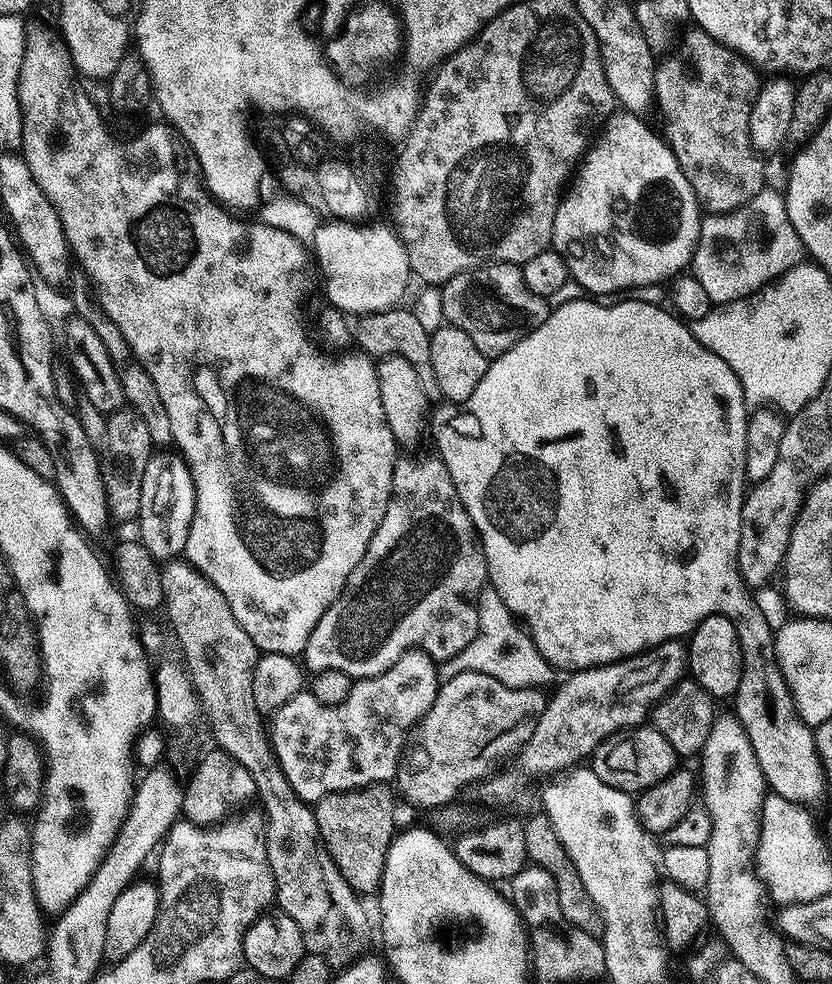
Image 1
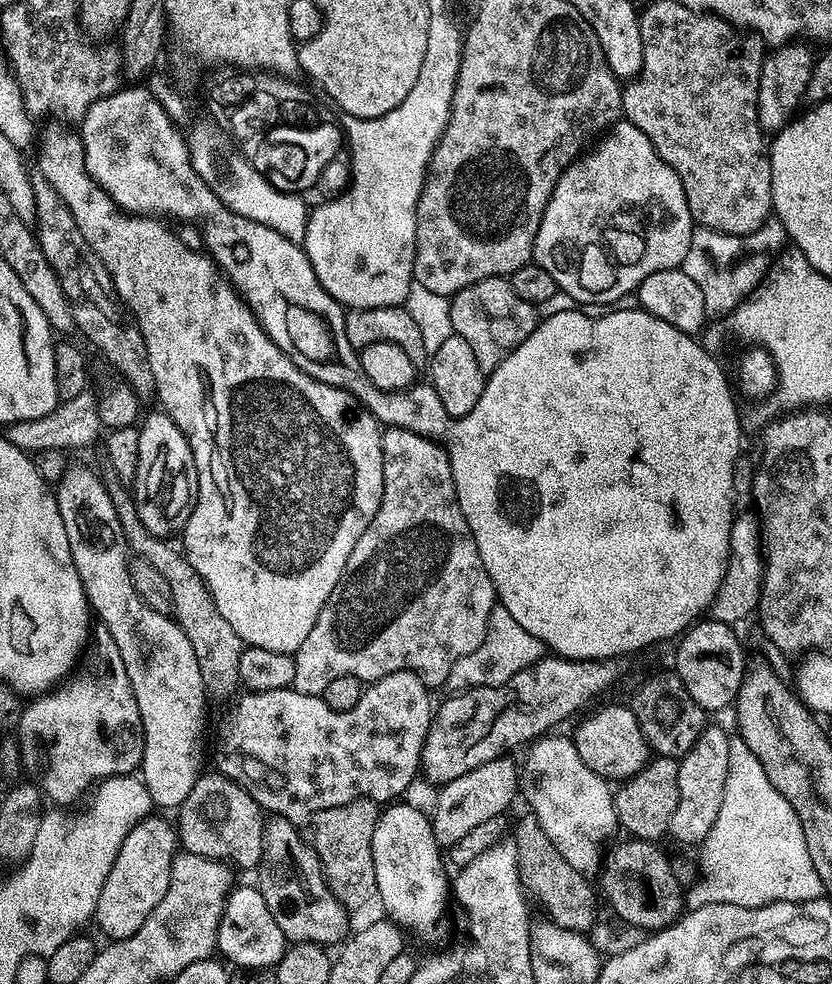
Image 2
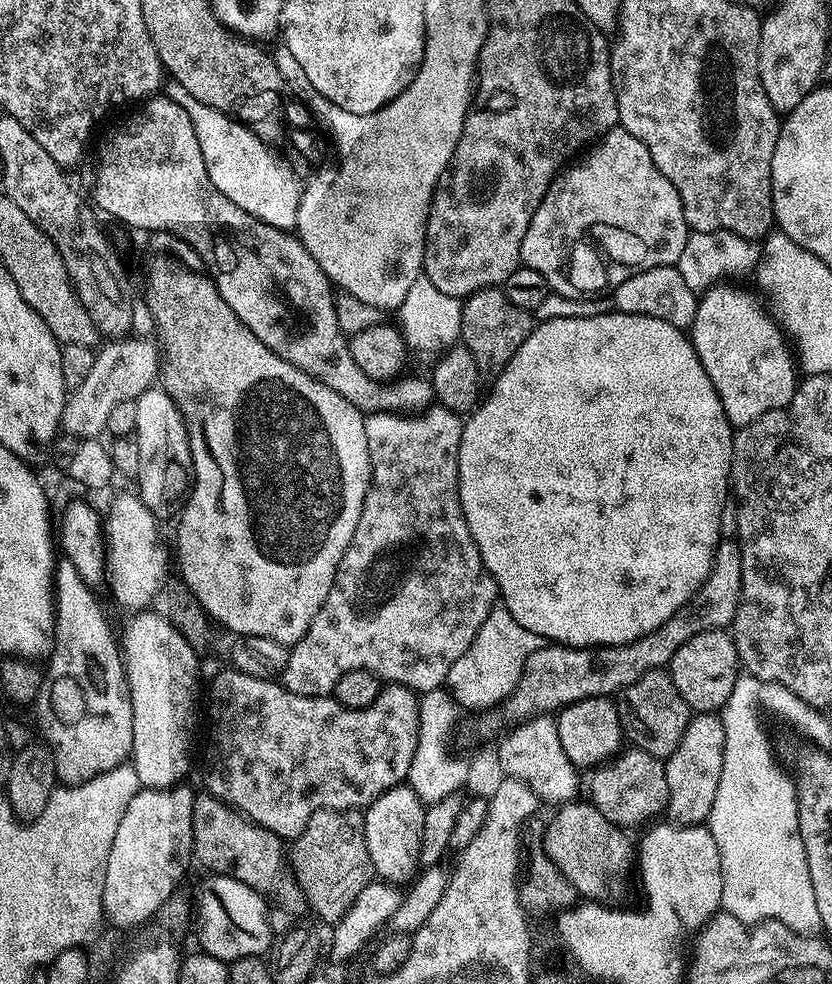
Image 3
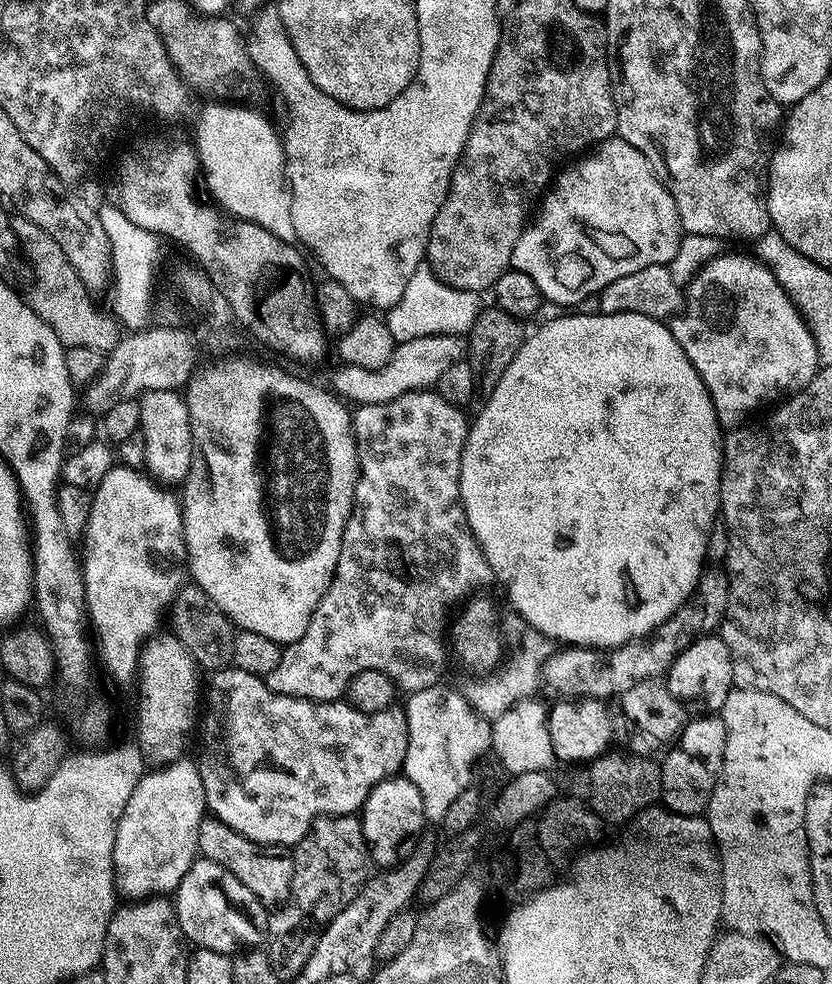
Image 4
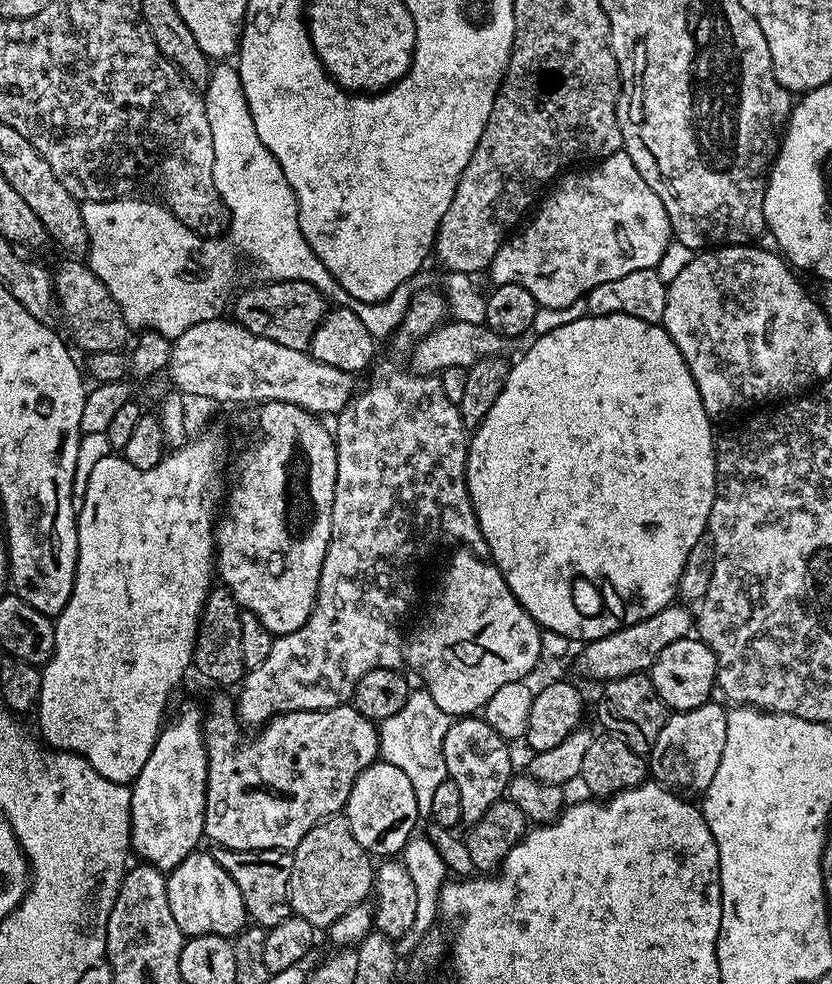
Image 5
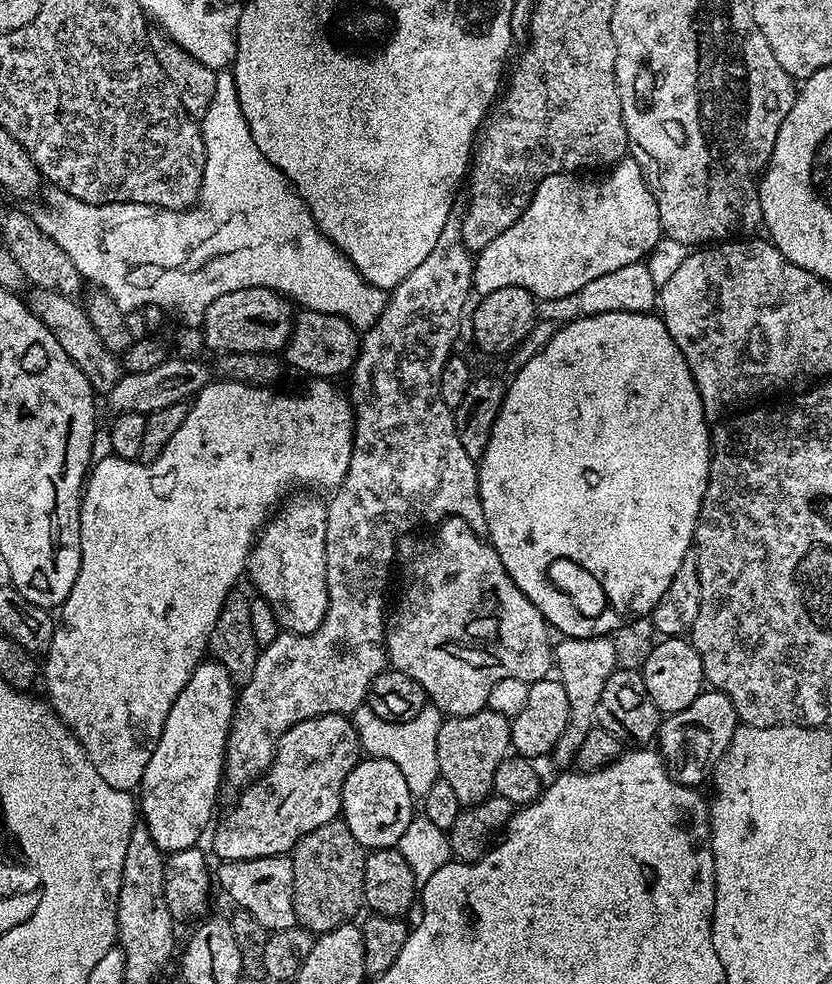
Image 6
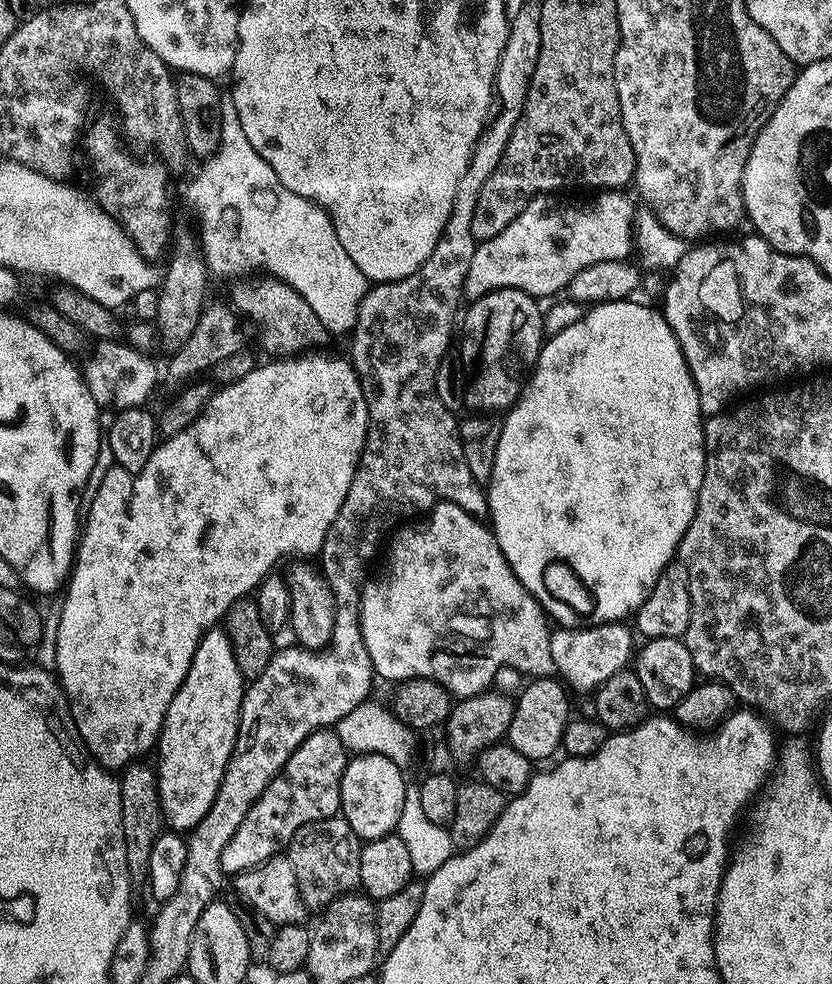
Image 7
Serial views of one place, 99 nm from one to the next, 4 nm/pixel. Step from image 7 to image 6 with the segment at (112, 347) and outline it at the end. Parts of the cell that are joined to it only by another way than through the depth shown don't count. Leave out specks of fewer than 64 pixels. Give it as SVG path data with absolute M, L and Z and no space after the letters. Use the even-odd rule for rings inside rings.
M33 287L27 293L26 303L29 310L50 330L50 334L54 334L54 338L58 338L58 346L62 346L62 350L66 350L66 358L70 358L70 362L74 362L74 366L78 366L78 370L82 370L82 374L86 374L86 382L90 382L93 393L108 393L114 386L114 382L120 380L122 360L117 353L105 346L102 338L98 338L98 330L94 330L83 307L73 297L64 296L54 289L37 287Z

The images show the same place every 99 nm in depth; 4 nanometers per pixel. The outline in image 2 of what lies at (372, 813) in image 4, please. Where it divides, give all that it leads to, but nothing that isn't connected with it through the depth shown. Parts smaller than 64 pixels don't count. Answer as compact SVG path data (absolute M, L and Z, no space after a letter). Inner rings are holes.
M404 802L389 803L374 826L372 853L376 896L378 904L380 900L381 906L388 911L385 912L387 919L411 935L413 932L416 936L432 936L448 904L450 908L450 876L444 873L442 848L432 833L429 813L412 804L400 803Z

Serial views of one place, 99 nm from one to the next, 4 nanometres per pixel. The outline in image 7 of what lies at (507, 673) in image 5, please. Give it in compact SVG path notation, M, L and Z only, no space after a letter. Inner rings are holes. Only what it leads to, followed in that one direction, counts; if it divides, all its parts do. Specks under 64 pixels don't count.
M438 502L427 513L425 524L420 524L417 528L408 528L412 526L400 526L395 529L391 537L388 548L388 568L392 572L385 574L381 580L369 579L365 583L360 593L360 629L366 650L370 654L373 673L384 680L399 682L401 680L433 680L438 682L453 697L463 698L466 696L477 696L479 692L485 691L492 684L494 674L502 667L513 667L514 670L523 672L528 678L548 678L556 672L554 666L554 654L550 654L550 638L552 632L549 617L543 608L540 607L540 601L535 596L531 596L522 586L522 582L514 574L514 570L506 562L502 550L498 546L496 536L491 527L484 520L475 520L462 506L445 504Z

